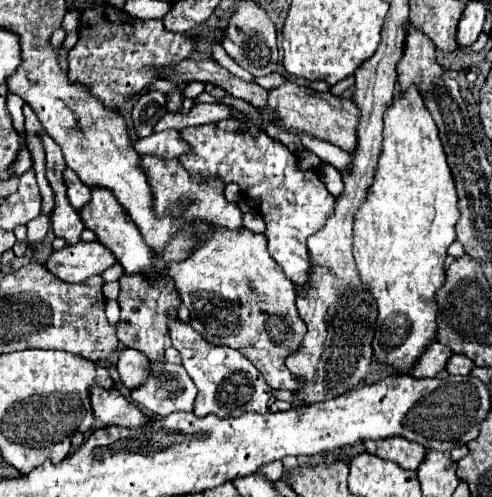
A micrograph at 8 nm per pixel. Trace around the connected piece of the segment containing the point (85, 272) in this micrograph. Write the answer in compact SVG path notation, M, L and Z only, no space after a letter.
M96 239L92 243L80 241L76 245L66 245L64 249L54 251L46 267L62 281L80 283L92 275L104 273L116 263L118 259L114 257L114 253Z

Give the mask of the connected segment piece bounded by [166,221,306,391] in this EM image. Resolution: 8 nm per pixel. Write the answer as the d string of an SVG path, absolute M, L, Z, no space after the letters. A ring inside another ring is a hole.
M194 221L194 231L188 233L198 247L184 261L168 263L166 271L190 309L190 325L212 343L242 351L272 389L294 389L284 359L300 345L306 323L296 309L296 285L270 257L266 239L244 227L226 229L206 221Z

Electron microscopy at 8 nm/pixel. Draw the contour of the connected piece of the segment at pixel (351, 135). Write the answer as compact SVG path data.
M286 83L278 89L268 91L268 107L264 111L264 117L270 121L272 115L278 115L284 129L310 133L318 139L324 139L324 141L330 141L330 143L338 145L340 149L344 149L348 153L356 151L356 145L358 145L356 129L358 129L358 123L360 123L360 109L352 99L336 97L330 91L328 93L318 93L310 87L300 87L300 85L294 85L294 83Z

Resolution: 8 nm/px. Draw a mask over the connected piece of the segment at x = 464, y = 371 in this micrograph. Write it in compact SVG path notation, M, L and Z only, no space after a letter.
M464 355L450 357L450 361L446 365L446 371L450 375L470 375L472 369L474 369L474 363L468 357L464 357Z

